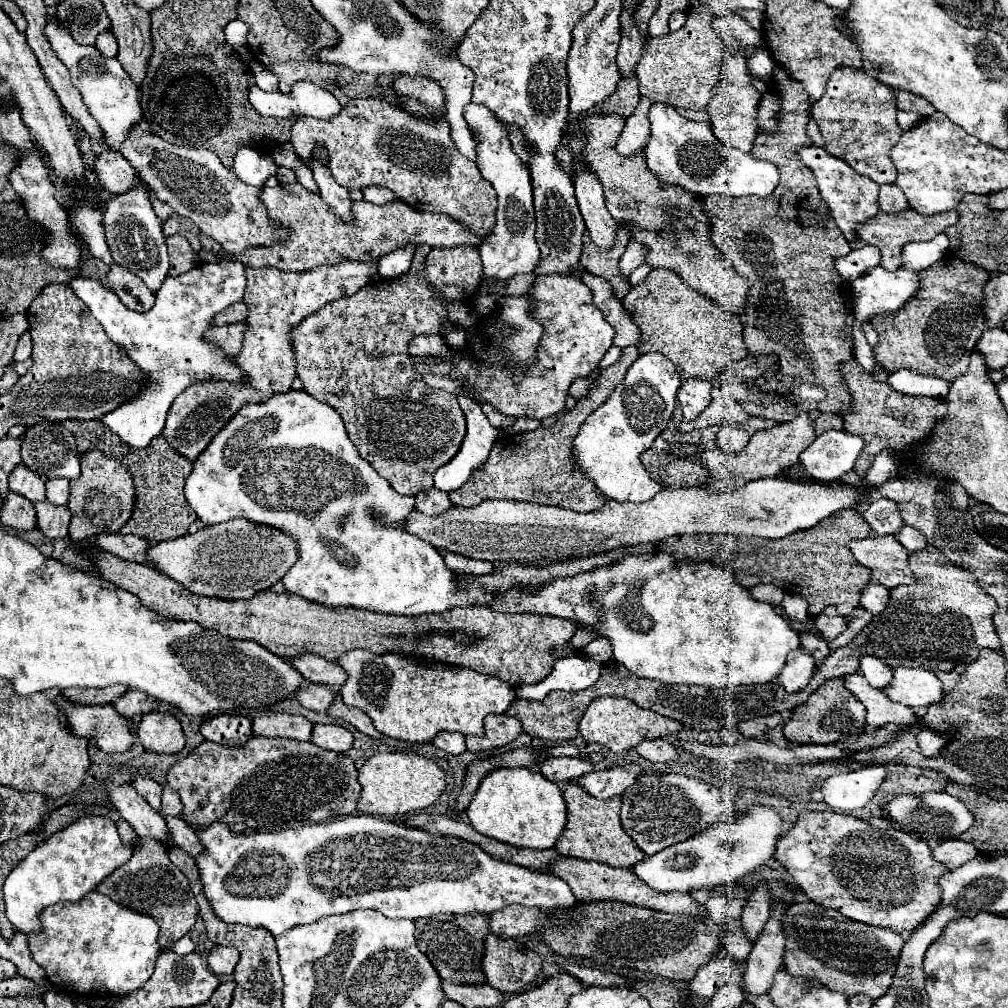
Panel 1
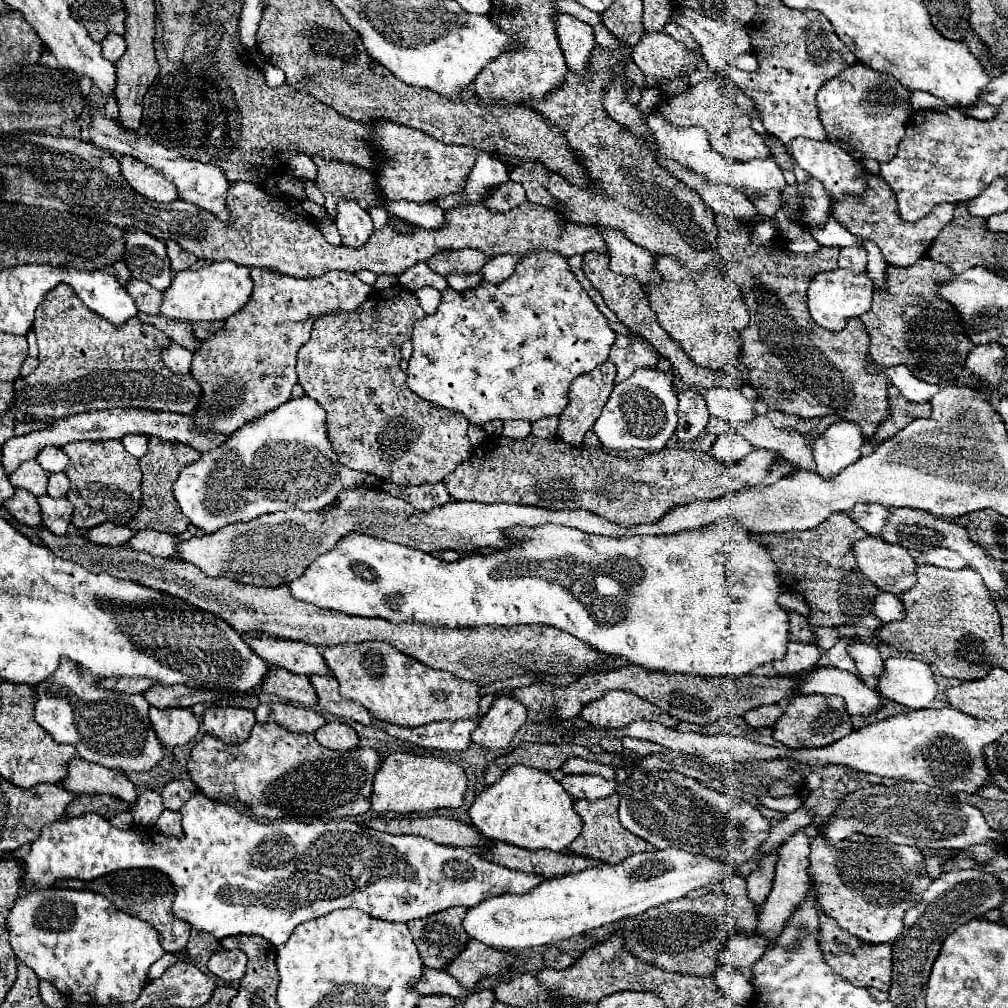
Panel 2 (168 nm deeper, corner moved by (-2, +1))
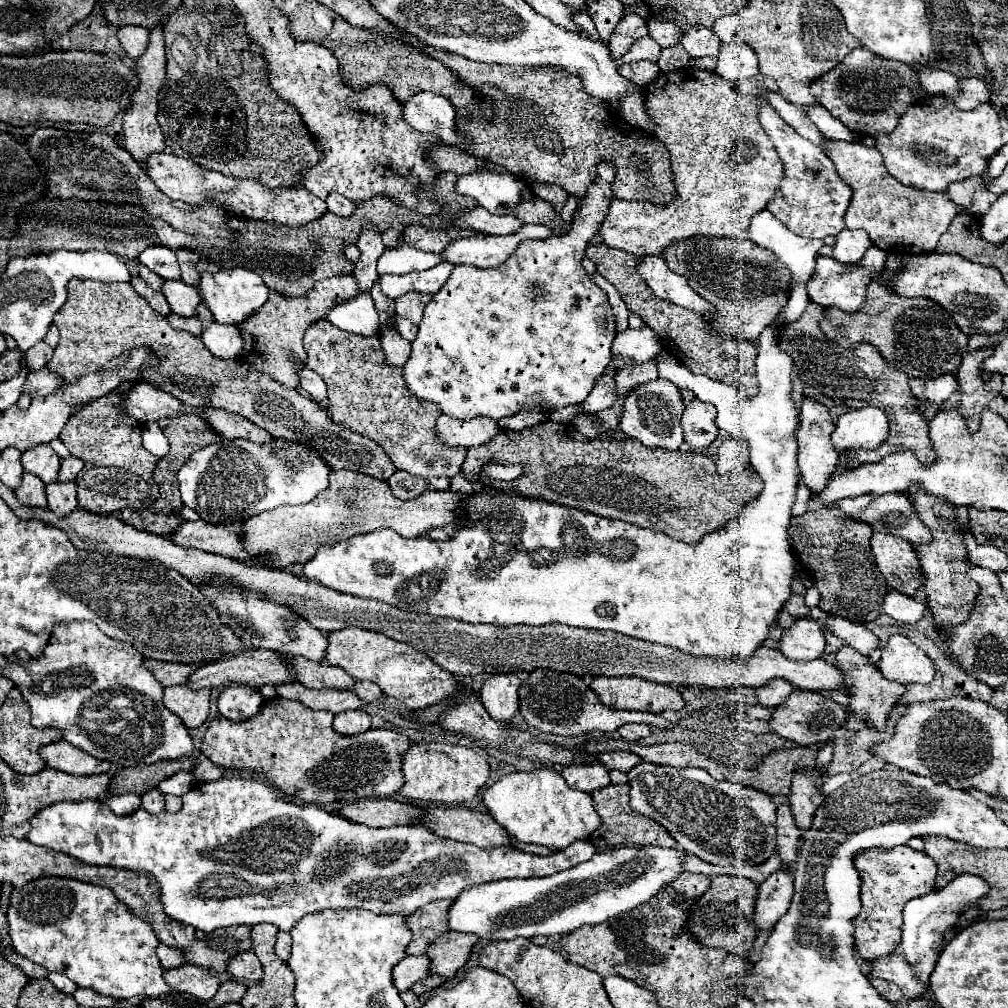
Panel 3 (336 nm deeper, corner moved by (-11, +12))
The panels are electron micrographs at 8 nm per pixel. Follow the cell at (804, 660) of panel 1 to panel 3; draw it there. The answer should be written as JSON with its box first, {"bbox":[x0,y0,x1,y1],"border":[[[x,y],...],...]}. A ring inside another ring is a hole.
{"bbox":[779,618,825,662],"border":[[[811,618],[795,620],[791,628],[783,630],[779,650],[797,662],[811,662],[819,658],[825,650],[825,634],[819,624]]]}

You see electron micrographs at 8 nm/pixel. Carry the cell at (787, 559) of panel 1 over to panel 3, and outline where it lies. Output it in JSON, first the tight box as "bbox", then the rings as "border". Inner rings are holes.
{"bbox":[789,506,889,622],"border":[[[837,506],[793,516],[789,526],[789,544],[795,560],[821,592],[823,598],[818,607],[823,612],[843,616],[851,622],[869,622],[883,612],[883,598],[889,588],[875,564],[869,546],[871,534],[873,528],[869,524],[849,518]]]}

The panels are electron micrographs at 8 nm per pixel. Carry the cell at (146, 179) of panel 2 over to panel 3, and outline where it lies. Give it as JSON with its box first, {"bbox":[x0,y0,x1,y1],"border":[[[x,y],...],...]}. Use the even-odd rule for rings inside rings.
{"bbox":[141,152,327,226],"border":[[[167,152],[149,154],[147,160],[141,162],[141,168],[147,172],[147,176],[153,180],[153,184],[161,192],[171,196],[171,200],[183,200],[183,202],[189,202],[191,206],[199,206],[207,194],[213,194],[217,202],[231,208],[231,212],[241,216],[241,218],[267,220],[267,222],[277,222],[277,224],[287,224],[287,226],[303,226],[303,224],[309,224],[311,220],[315,220],[327,212],[325,200],[313,196],[305,188],[269,190],[255,180],[231,178],[231,176],[225,176],[221,172],[205,170],[205,168],[199,168],[193,160],[185,160],[185,158],[179,158],[175,154],[167,154]]]}

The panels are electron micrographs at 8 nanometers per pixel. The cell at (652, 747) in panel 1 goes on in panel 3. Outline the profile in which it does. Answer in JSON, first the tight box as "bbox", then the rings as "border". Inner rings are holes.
{"bbox":[617,724,651,742],"border":[[[627,724],[627,726],[621,726],[617,732],[621,734],[621,738],[633,740],[633,742],[641,740],[641,738],[647,738],[647,734],[651,734],[647,724]]]}

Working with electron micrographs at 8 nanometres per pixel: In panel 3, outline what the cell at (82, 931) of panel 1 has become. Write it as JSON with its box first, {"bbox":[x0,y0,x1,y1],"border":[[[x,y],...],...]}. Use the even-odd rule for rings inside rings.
{"bbox":[9,878,173,998],"border":[[[39,878],[27,886],[13,888],[9,906],[9,934],[13,940],[13,950],[41,966],[49,972],[61,972],[71,978],[79,988],[91,988],[99,994],[113,998],[133,998],[133,996],[161,996],[173,994],[163,980],[163,968],[155,956],[161,944],[151,924],[135,916],[123,902],[111,894],[107,886],[87,884],[71,878]]]}

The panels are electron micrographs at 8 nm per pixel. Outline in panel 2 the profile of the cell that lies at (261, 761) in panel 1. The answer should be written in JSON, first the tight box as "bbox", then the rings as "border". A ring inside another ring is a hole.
{"bbox":[188,723,382,819],"border":[[[256,723],[250,737],[244,743],[228,745],[222,739],[204,735],[202,741],[192,749],[188,759],[188,773],[196,787],[214,801],[236,803],[240,811],[252,819],[342,819],[366,813],[370,809],[372,781],[382,763],[376,749],[354,747],[350,751],[332,751],[322,747],[312,733],[292,733],[278,723]]]}

